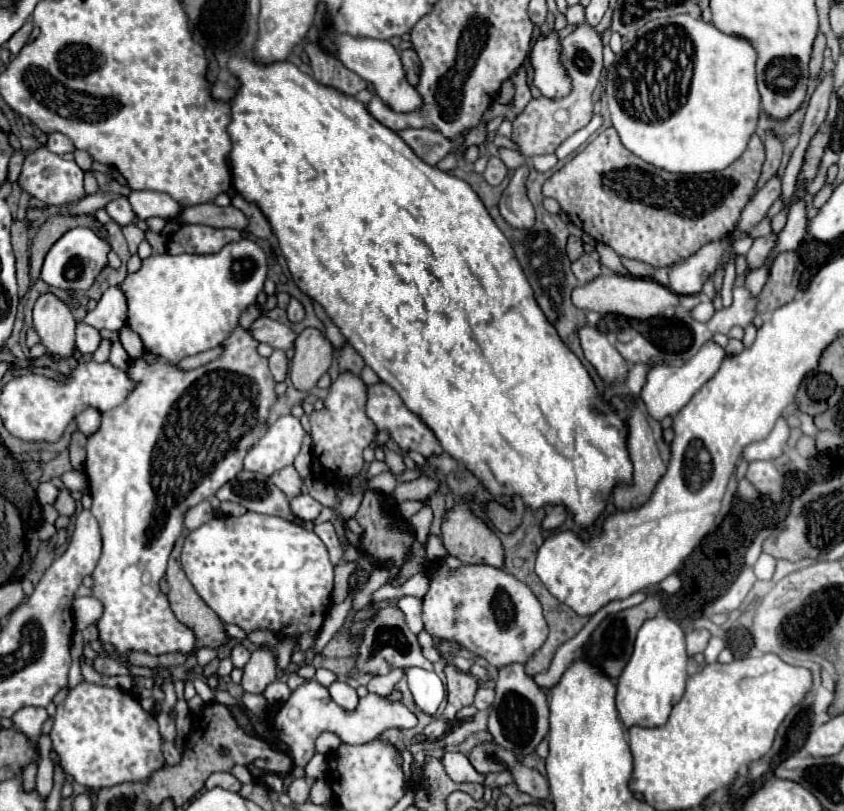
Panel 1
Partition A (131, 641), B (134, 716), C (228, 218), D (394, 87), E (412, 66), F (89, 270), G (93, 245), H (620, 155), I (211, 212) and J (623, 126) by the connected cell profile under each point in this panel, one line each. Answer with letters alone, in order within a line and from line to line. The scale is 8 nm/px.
A
B
C I
D
E
F G
H
J

